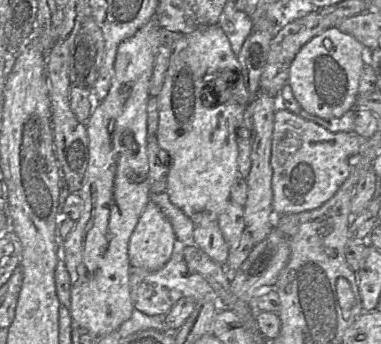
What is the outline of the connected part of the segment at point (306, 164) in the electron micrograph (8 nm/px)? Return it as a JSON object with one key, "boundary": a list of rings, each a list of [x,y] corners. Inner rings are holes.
{"boundary":[[[280,91],[275,97],[270,156],[275,215],[314,210],[332,198],[349,175],[351,158],[359,153],[361,139],[355,132],[330,132],[284,109]]]}

